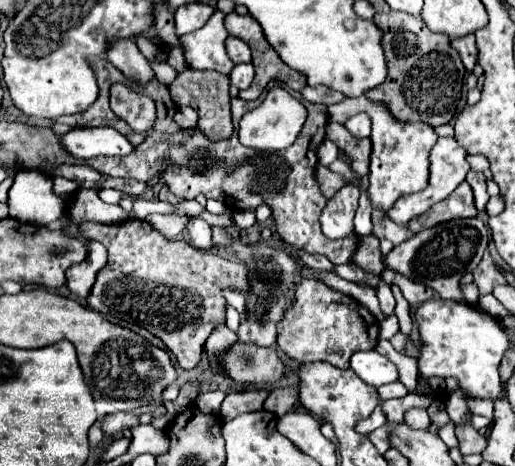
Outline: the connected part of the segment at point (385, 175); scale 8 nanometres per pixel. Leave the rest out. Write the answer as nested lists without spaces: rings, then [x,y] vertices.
[[[363,95],[359,99],[343,99],[341,103],[329,105],[329,121],[345,123],[351,115],[367,111],[373,121],[371,141],[371,165],[369,165],[369,203],[375,209],[389,211],[393,203],[407,193],[417,193],[427,187],[429,181],[429,151],[433,149],[437,135],[427,123],[399,123],[391,119],[391,113],[381,103],[371,103]]]

